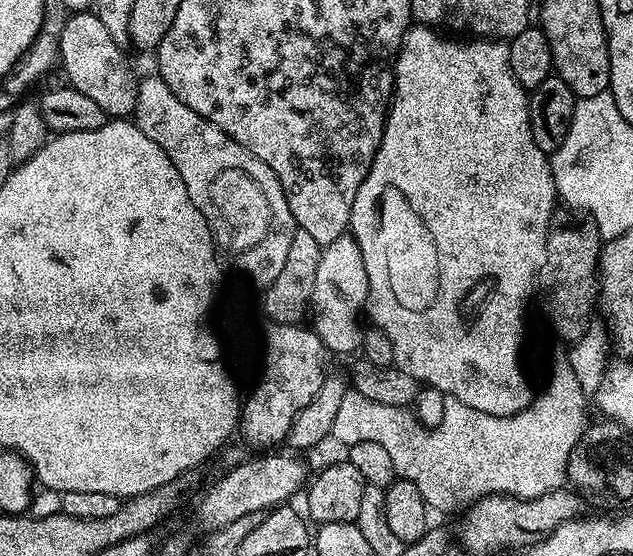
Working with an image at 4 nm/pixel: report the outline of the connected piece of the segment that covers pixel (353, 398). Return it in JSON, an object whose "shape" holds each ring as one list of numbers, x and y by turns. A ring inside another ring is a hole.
{"shape":[[563,350,556,351,552,355,552,368,548,371,548,384,544,387,544,392,537,394,533,398,532,403,526,409,522,409,516,415,491,415,490,413,482,413,478,409,470,409,470,405,466,405,466,401,458,401,451,397,445,398,444,412,440,415,440,424,433,431,427,431,418,420,411,414,413,413,407,407,395,407,394,405,382,405,378,401,370,401,370,397,362,397,362,393,348,389,345,390,342,397,342,403,338,405,338,417,334,417,334,425,332,426,331,438,337,439,343,445,351,445,358,441,374,441,378,445,382,445,386,449,386,453,390,457,390,461,394,464,397,476,406,481,410,481,410,485,418,488,418,493,422,493,425,503,429,508,440,511,448,511,451,507,456,507,459,503,467,504,469,501,475,501,481,495,513,495,516,499,533,499,540,497,551,491,563,488,568,478,568,462,570,461,570,453,574,453,574,445,578,445,578,441,584,435,585,427,589,426,588,419,588,403,590,407,589,396,584,391,582,385,578,383,578,378,573,369,568,364,567,354]]}

